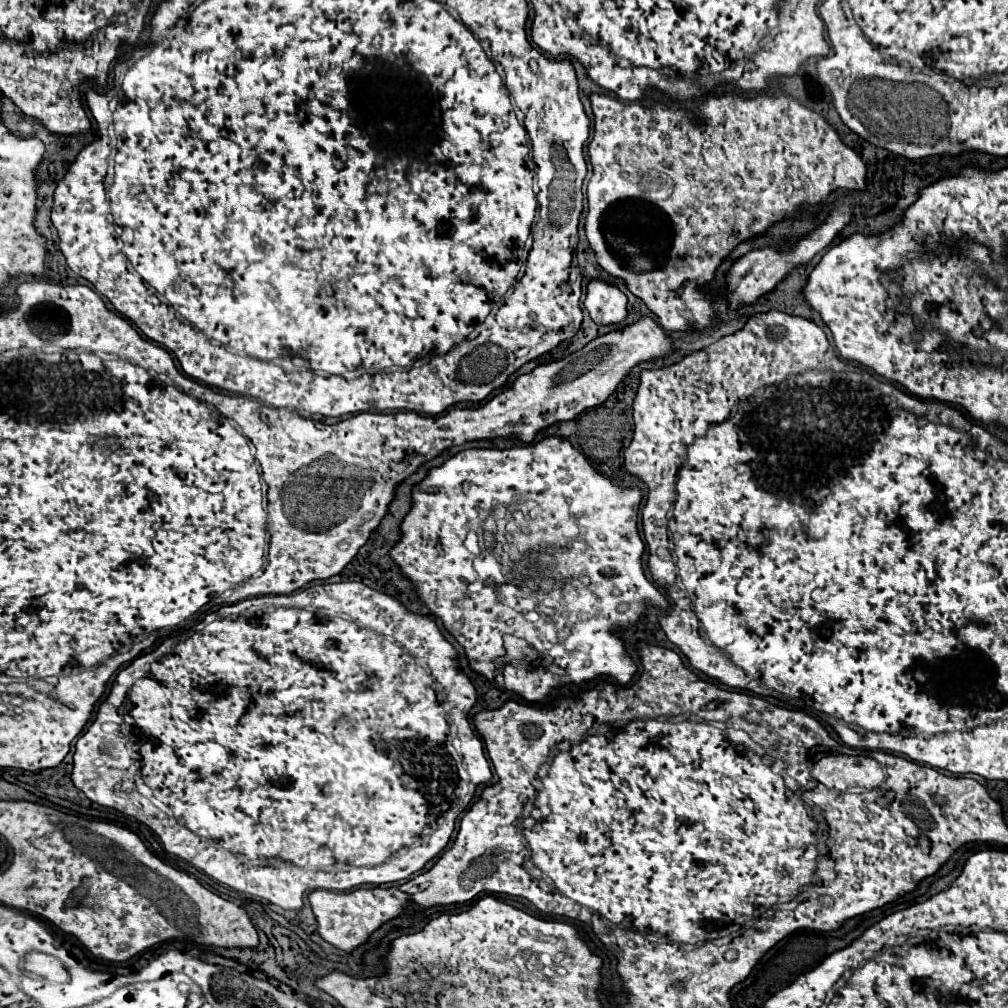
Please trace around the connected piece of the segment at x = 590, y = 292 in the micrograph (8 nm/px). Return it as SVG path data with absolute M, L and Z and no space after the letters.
M593 280L587 286L585 308L593 322L601 326L619 324L627 318L627 296L603 280Z

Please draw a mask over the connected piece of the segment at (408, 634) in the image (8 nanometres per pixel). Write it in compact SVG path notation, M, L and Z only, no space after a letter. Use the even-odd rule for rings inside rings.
M361 582L321 584L293 594L265 594L241 600L233 606L221 606L203 622L181 634L165 638L155 650L135 658L130 665L122 669L111 686L109 696L99 704L99 712L93 724L77 740L71 780L75 788L79 788L91 802L105 808L113 808L147 824L161 838L167 852L187 862L193 862L195 868L203 870L213 880L251 898L263 899L287 910L299 910L303 906L303 896L311 890L323 888L345 892L363 884L379 886L407 880L445 848L455 828L455 820L471 804L475 788L485 786L491 780L491 768L483 754L483 744L473 732L469 720L475 700L477 696L469 676L459 670L457 650L445 640L445 636L429 616L421 616L407 610L397 598L377 592ZM119 708L121 714L129 714L129 722L133 722L133 726L129 726L129 738L133 738L136 749L129 745L129 742L125 742L125 734L120 728L123 726L123 718L119 716ZM139 793L144 794L145 798L139 796ZM163 805L169 807L167 814L161 812ZM265 860L275 860L275 864L267 866Z

